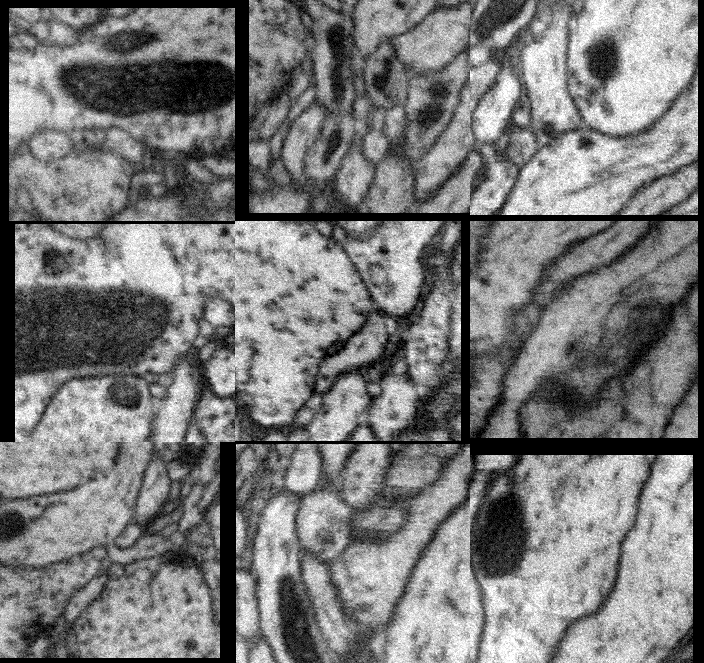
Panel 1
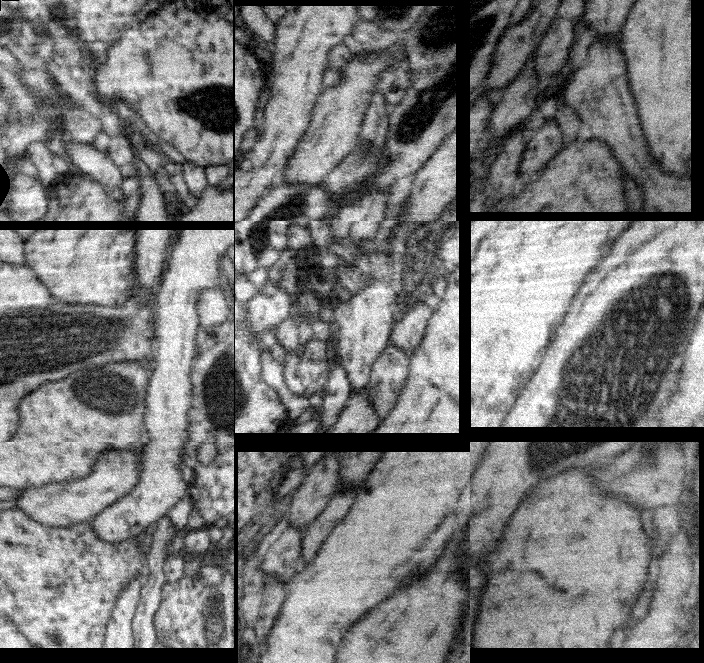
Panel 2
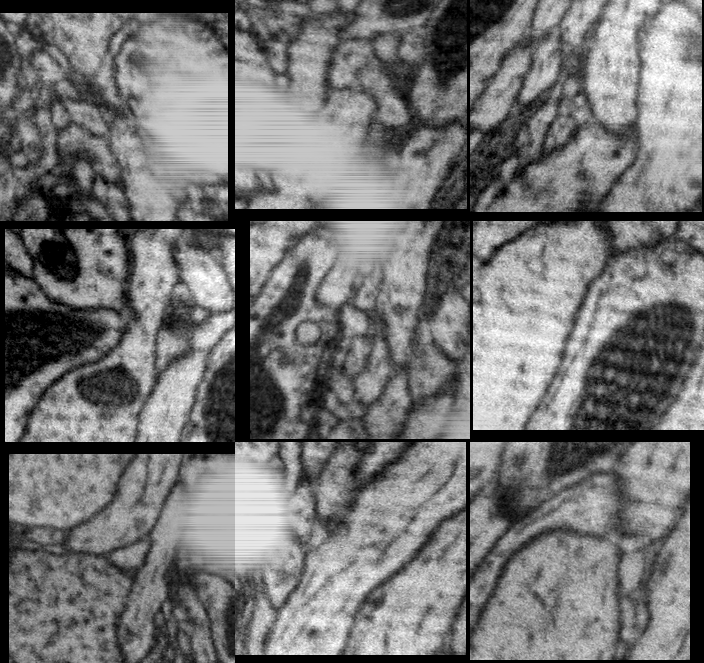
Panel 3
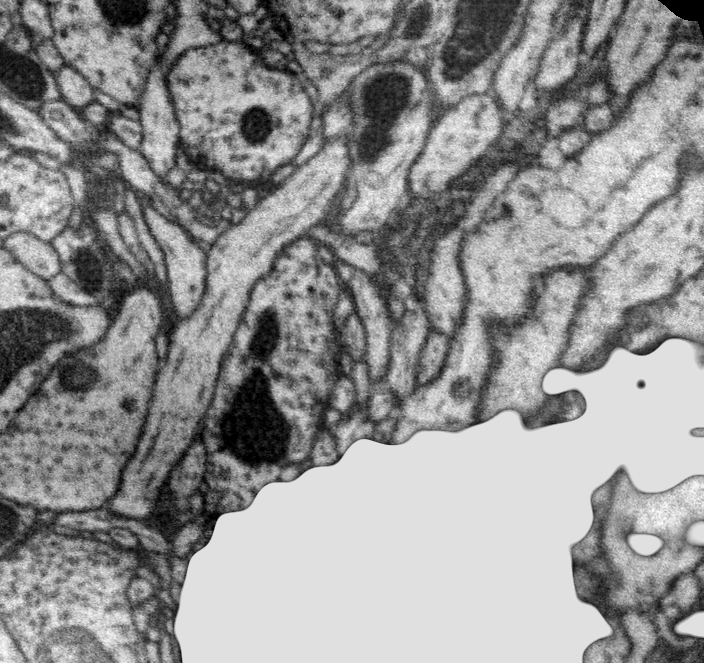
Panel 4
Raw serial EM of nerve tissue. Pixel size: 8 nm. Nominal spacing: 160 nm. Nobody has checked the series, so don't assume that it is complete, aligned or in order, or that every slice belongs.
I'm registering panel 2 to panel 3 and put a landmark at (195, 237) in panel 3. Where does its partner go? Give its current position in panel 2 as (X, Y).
(187, 249)

